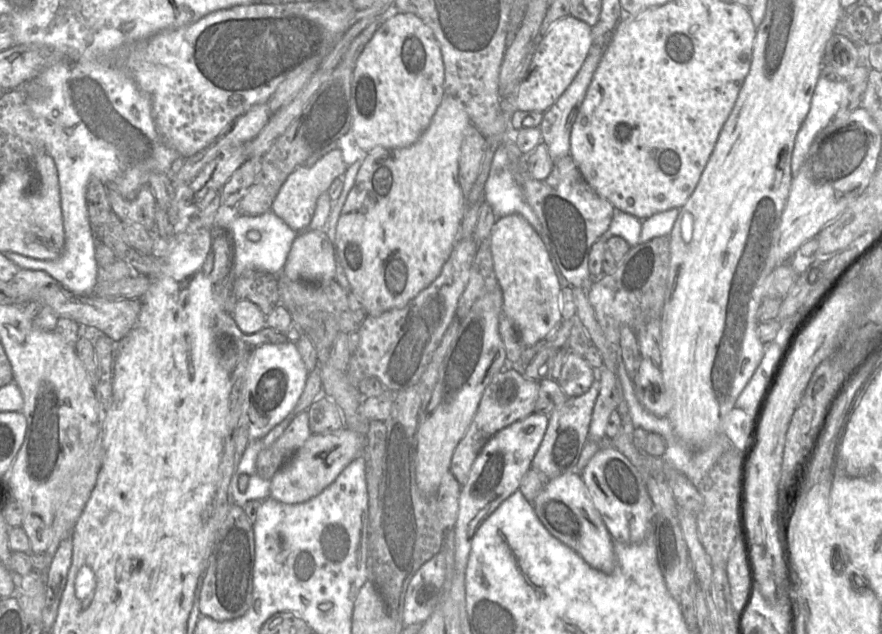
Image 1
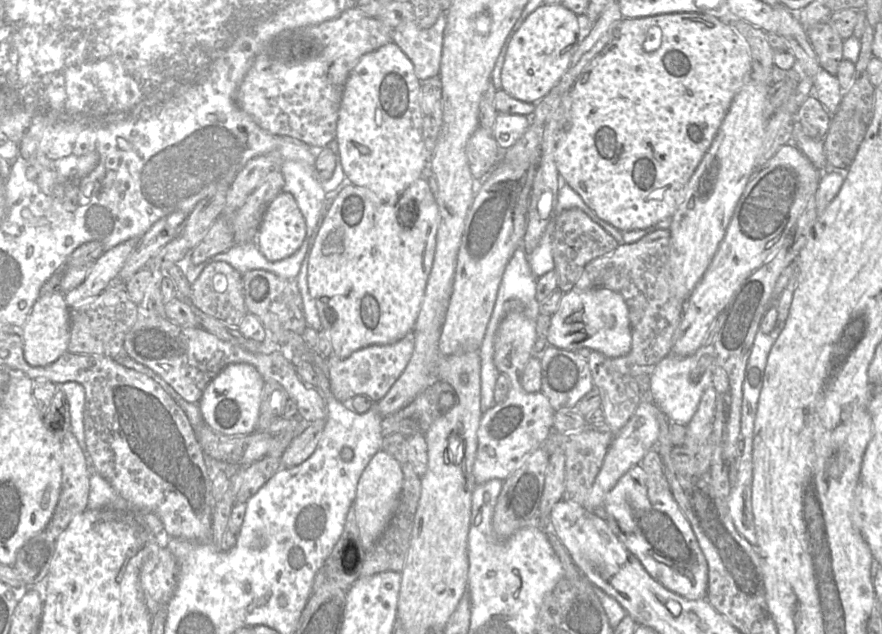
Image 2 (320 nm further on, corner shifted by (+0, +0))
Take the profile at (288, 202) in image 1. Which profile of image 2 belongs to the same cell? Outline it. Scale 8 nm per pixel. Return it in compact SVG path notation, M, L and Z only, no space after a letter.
M281 191L267 206L256 243L269 261L280 261L293 255L306 235L305 219L292 194Z

